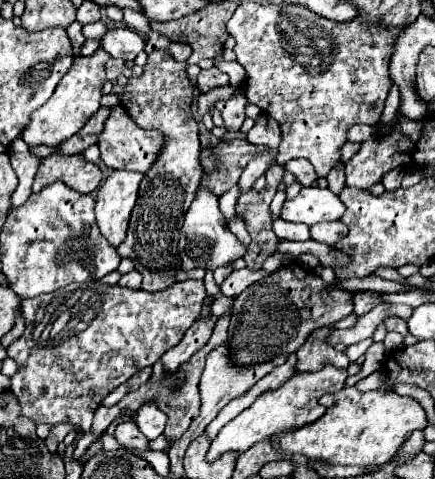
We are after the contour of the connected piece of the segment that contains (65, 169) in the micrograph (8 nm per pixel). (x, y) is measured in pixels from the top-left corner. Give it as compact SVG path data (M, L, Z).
M53 153L43 159L39 165L33 191L37 193L41 187L53 183L53 181L63 181L71 189L77 189L79 193L91 193L99 187L103 179L101 169L95 163L89 163L83 155L69 155L63 157L59 153Z

